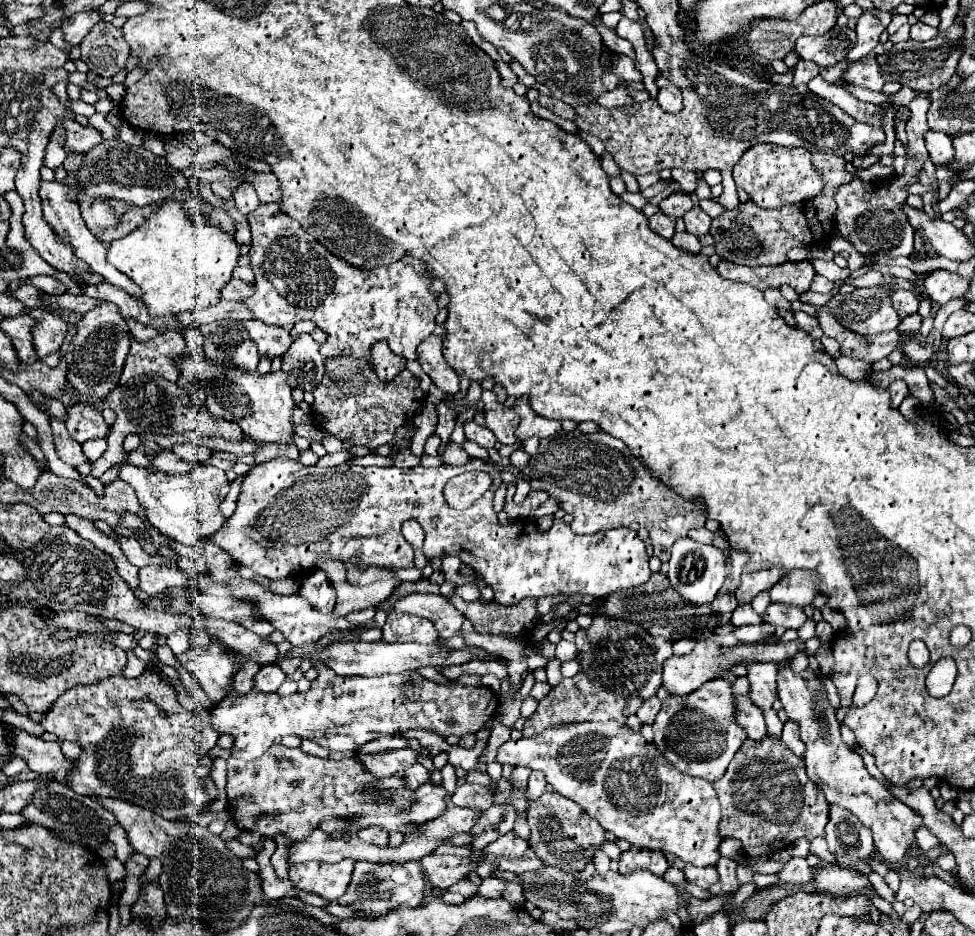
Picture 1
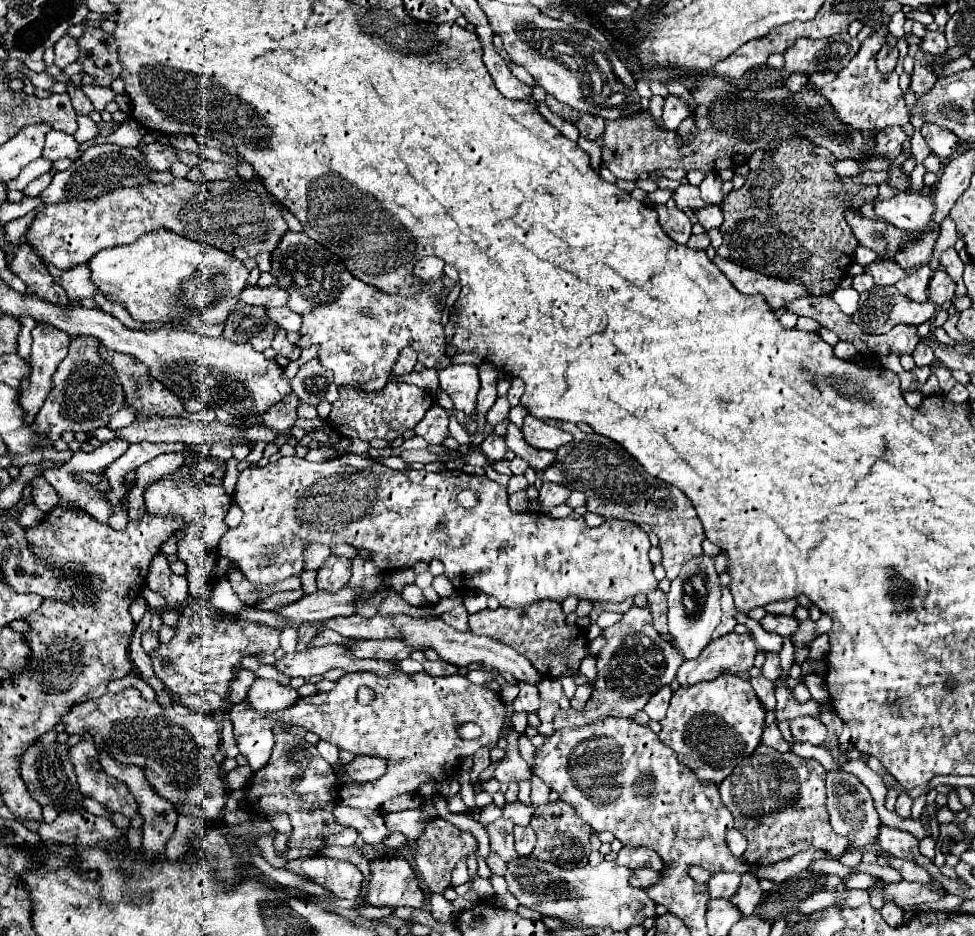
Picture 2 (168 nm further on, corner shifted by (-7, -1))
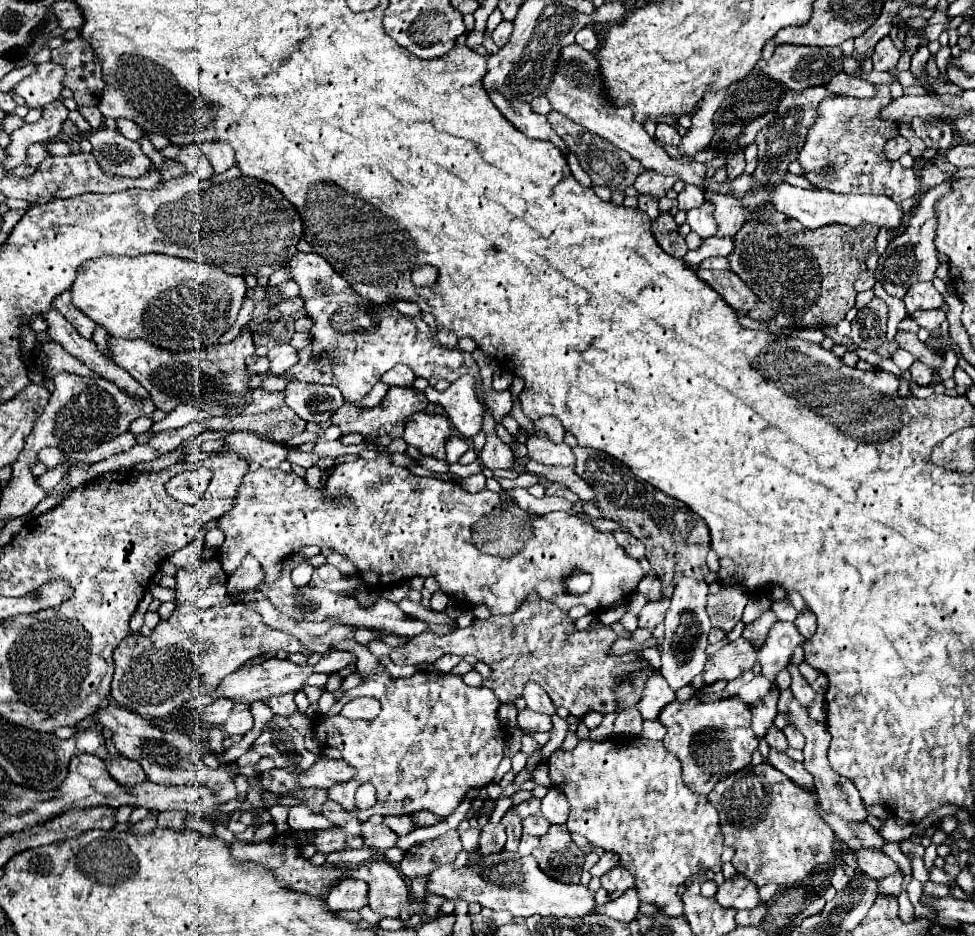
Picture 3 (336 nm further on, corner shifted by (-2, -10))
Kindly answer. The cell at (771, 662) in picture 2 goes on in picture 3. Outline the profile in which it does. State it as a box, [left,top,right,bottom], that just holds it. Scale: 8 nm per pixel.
[759,622,807,680]

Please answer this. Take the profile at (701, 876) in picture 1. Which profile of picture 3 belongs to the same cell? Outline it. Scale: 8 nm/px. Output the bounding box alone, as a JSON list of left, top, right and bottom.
[715,874,761,910]

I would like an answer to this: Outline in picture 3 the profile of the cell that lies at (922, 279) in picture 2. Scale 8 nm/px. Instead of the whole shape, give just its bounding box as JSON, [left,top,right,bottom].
[875,182,951,298]

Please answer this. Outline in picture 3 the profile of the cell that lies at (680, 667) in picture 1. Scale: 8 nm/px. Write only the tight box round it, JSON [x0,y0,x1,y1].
[701,638,757,687]

